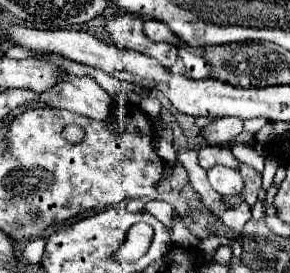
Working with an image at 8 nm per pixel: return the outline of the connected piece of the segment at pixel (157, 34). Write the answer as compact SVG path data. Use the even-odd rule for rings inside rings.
M145 21L145 25L143 25L143 33L145 33L151 41L169 41L169 43L179 43L179 41L175 39L175 35L171 35L171 31L167 31L167 27L163 27L163 23Z

